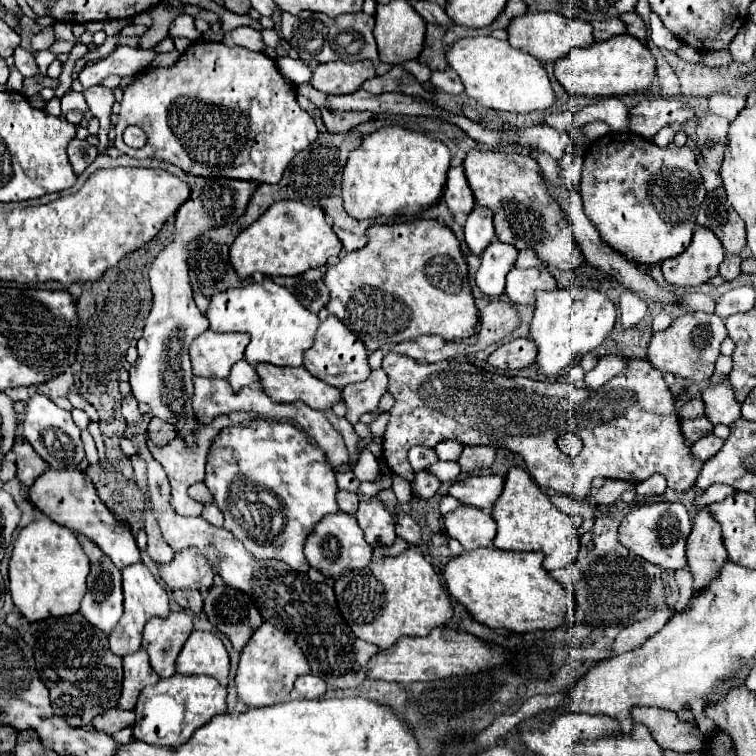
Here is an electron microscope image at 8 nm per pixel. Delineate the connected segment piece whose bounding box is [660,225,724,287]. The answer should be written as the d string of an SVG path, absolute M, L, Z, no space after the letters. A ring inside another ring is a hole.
M696 225L688 249L664 261L662 273L666 283L674 287L696 287L718 275L718 265L724 261L720 239L706 227Z

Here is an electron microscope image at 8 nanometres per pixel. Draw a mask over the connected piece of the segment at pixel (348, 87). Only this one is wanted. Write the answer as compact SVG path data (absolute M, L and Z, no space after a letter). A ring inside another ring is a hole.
M370 61L322 63L316 67L310 83L314 85L314 89L318 89L322 93L330 93L330 95L354 93L366 81L366 65L368 63Z

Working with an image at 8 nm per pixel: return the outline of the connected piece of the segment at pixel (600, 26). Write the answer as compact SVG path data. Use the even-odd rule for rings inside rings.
M614 17L608 21L592 21L592 27L594 27L596 41L606 41L618 33L626 33L626 25L620 17Z

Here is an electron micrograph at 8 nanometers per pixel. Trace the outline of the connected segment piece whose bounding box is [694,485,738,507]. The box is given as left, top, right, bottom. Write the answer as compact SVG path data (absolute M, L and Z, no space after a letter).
M712 485L708 491L704 491L700 497L694 499L694 505L696 507L706 507L710 503L724 501L728 495L734 495L734 493L738 493L738 489L734 489L730 485Z

